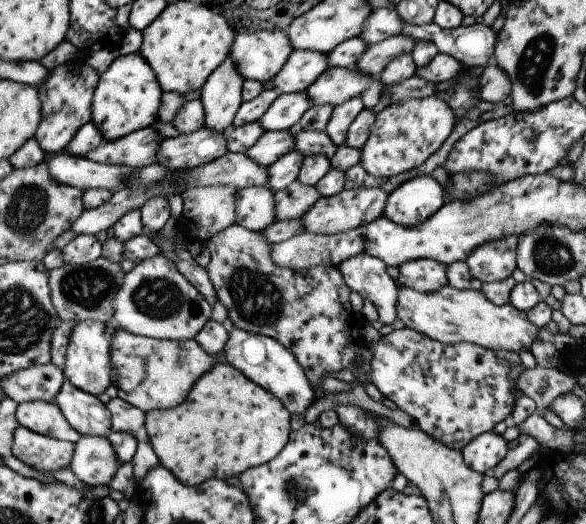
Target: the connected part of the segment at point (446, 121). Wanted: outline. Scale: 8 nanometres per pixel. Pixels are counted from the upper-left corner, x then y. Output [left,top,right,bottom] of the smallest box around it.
[358,95,455,178]

